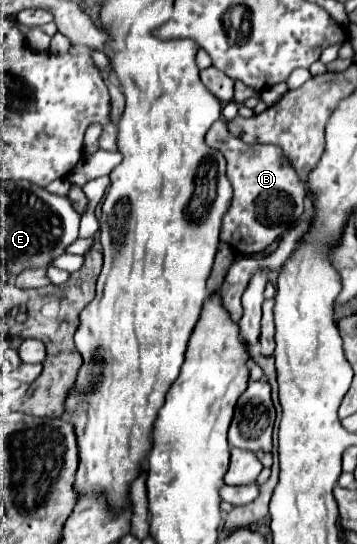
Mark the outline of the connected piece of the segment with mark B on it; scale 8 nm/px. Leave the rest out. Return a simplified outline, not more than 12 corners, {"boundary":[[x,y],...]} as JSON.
{"boundary":[[219,119],[233,197],[221,235],[239,255],[291,229],[305,185],[275,145],[247,147]]}

